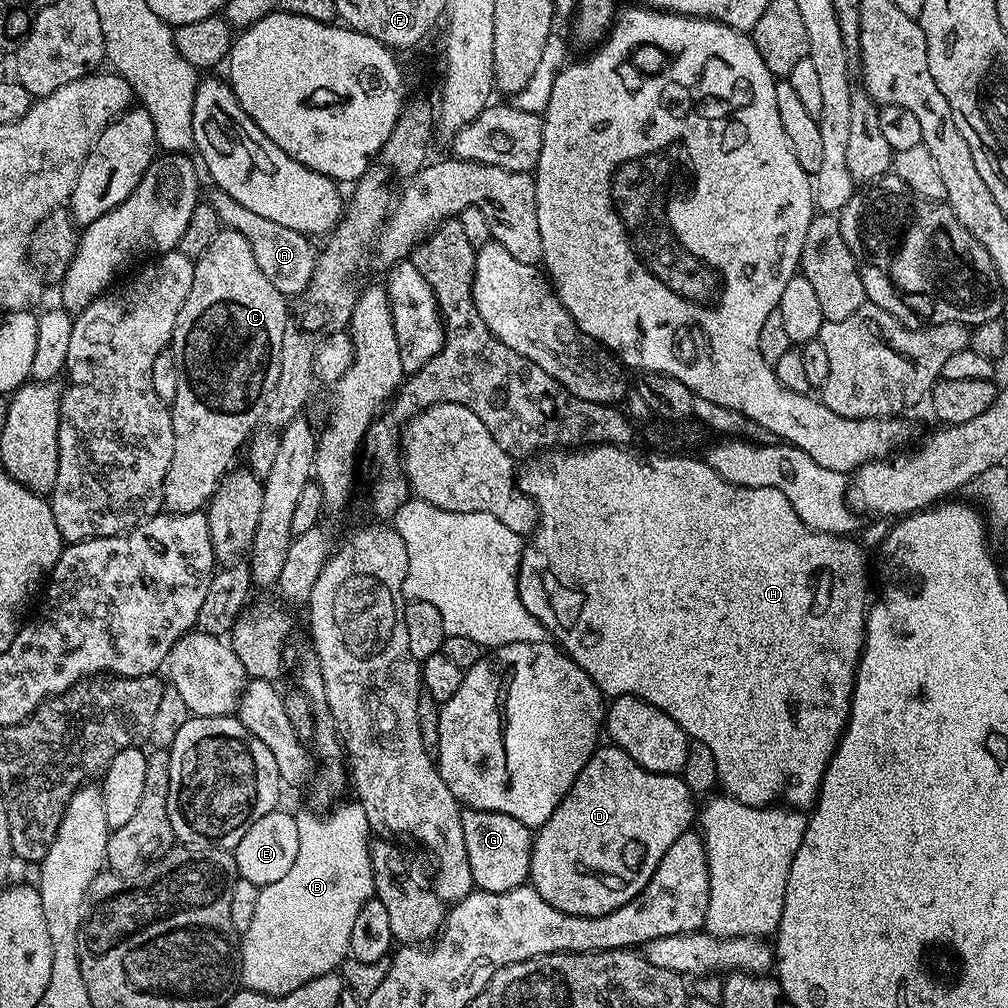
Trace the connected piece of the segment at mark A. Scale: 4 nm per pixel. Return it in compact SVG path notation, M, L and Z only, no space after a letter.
M213 187L212 193L206 196L207 203L214 206L214 214L218 214L221 225L230 230L238 230L246 242L250 242L250 250L254 250L254 259L262 274L270 278L274 290L278 290L285 298L295 298L306 290L310 278L316 269L317 249L312 249L313 241L303 232L290 230L286 226L278 226L278 222L270 222L270 218L262 218L246 206L234 202L230 194L226 194L221 188Z

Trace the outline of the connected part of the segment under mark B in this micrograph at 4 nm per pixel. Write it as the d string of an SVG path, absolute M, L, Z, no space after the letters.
M359 802L351 803L341 803L327 814L316 810L295 813L298 822L298 858L294 858L294 866L290 866L290 871L280 881L270 882L260 889L250 930L246 930L239 941L240 979L247 991L285 996L315 976L335 973L344 963L354 918L358 918L358 910L362 910L364 903L374 896L366 810L362 810Z

